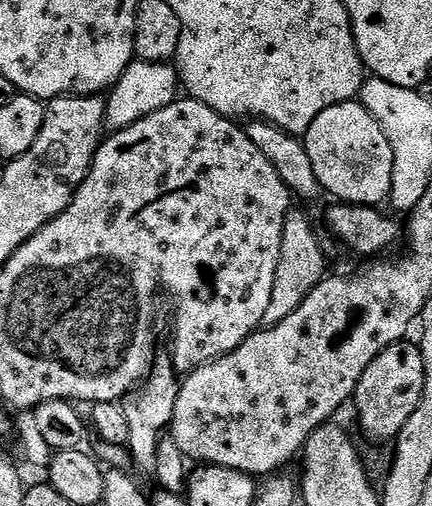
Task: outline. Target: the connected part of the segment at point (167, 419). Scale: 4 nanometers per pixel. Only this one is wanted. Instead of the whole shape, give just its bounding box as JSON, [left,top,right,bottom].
[121,356,181,475]

